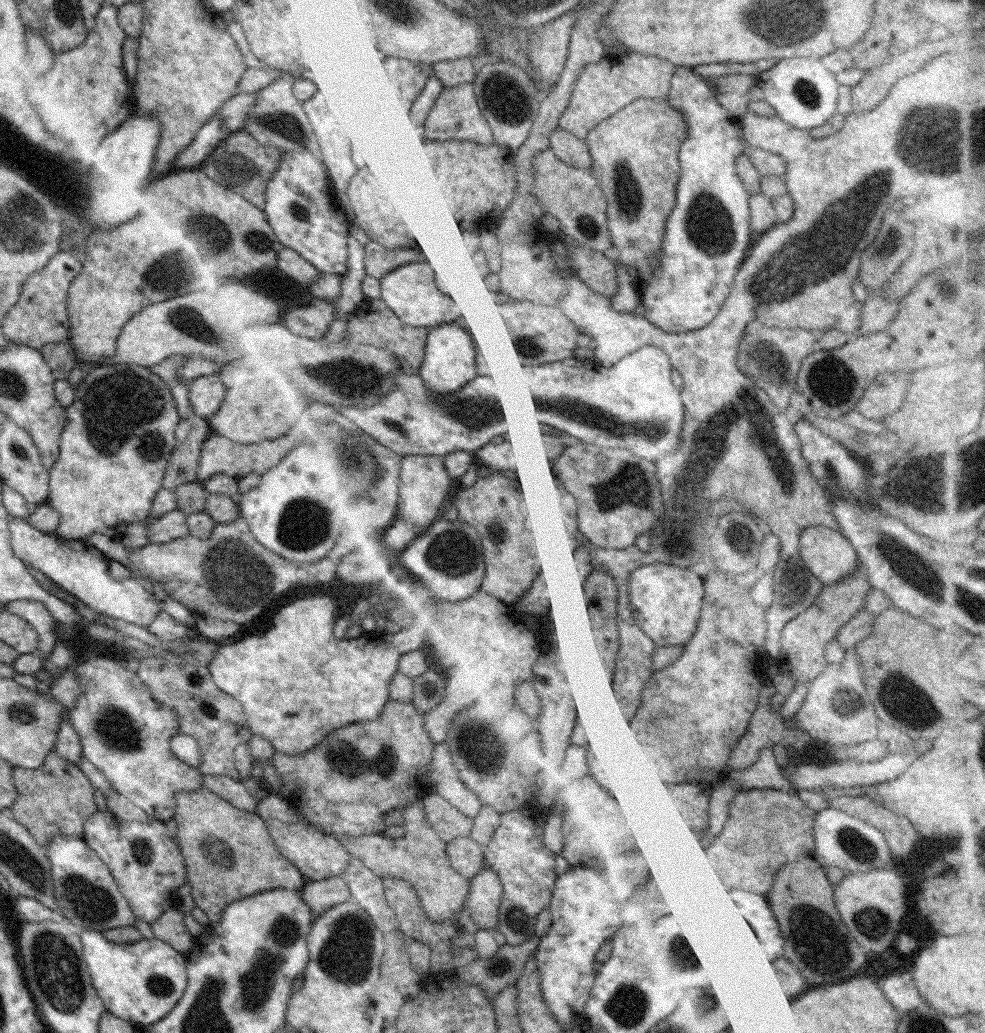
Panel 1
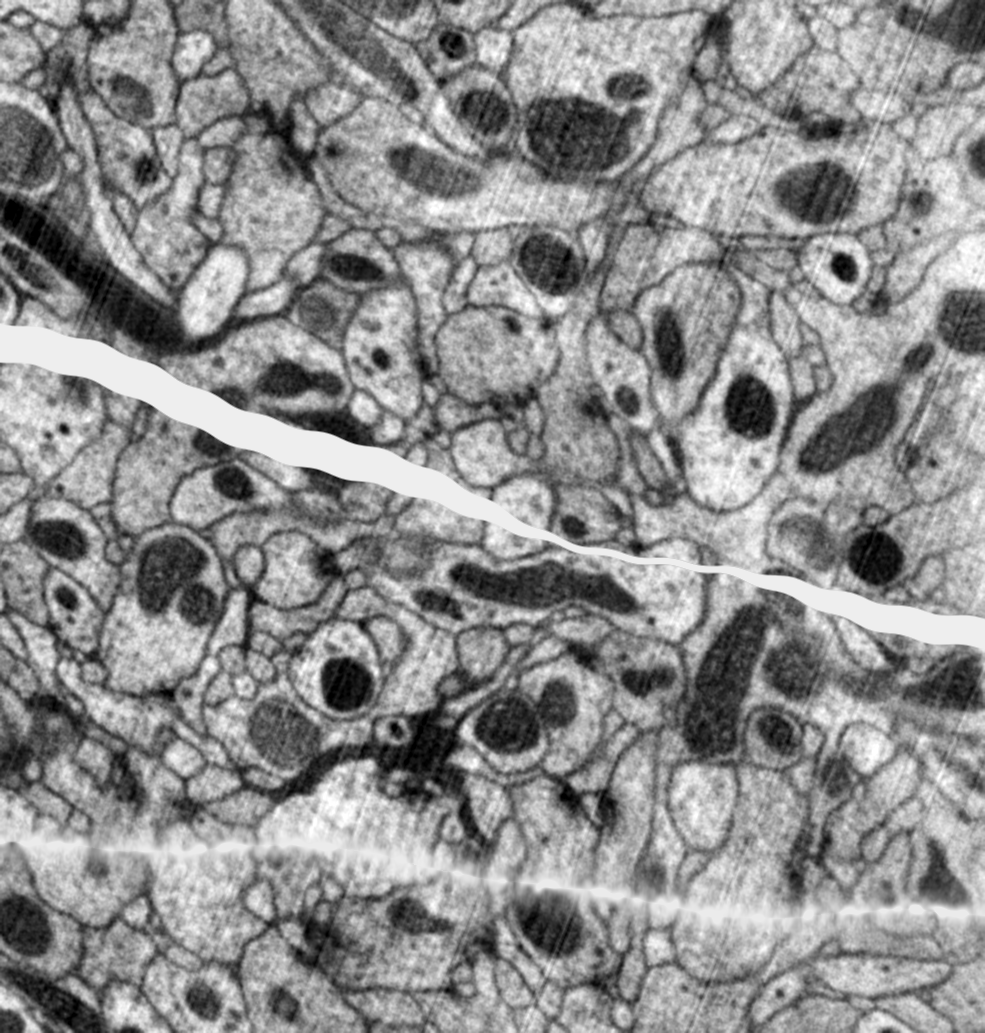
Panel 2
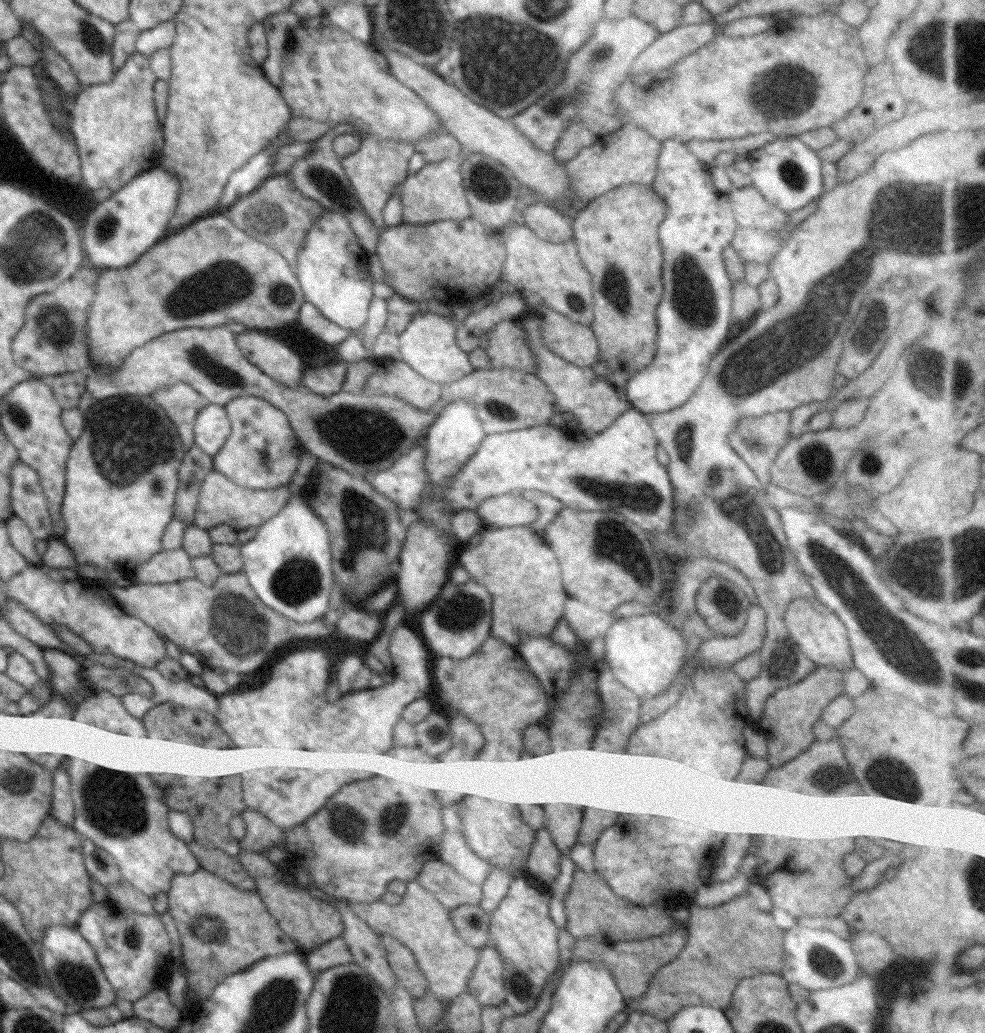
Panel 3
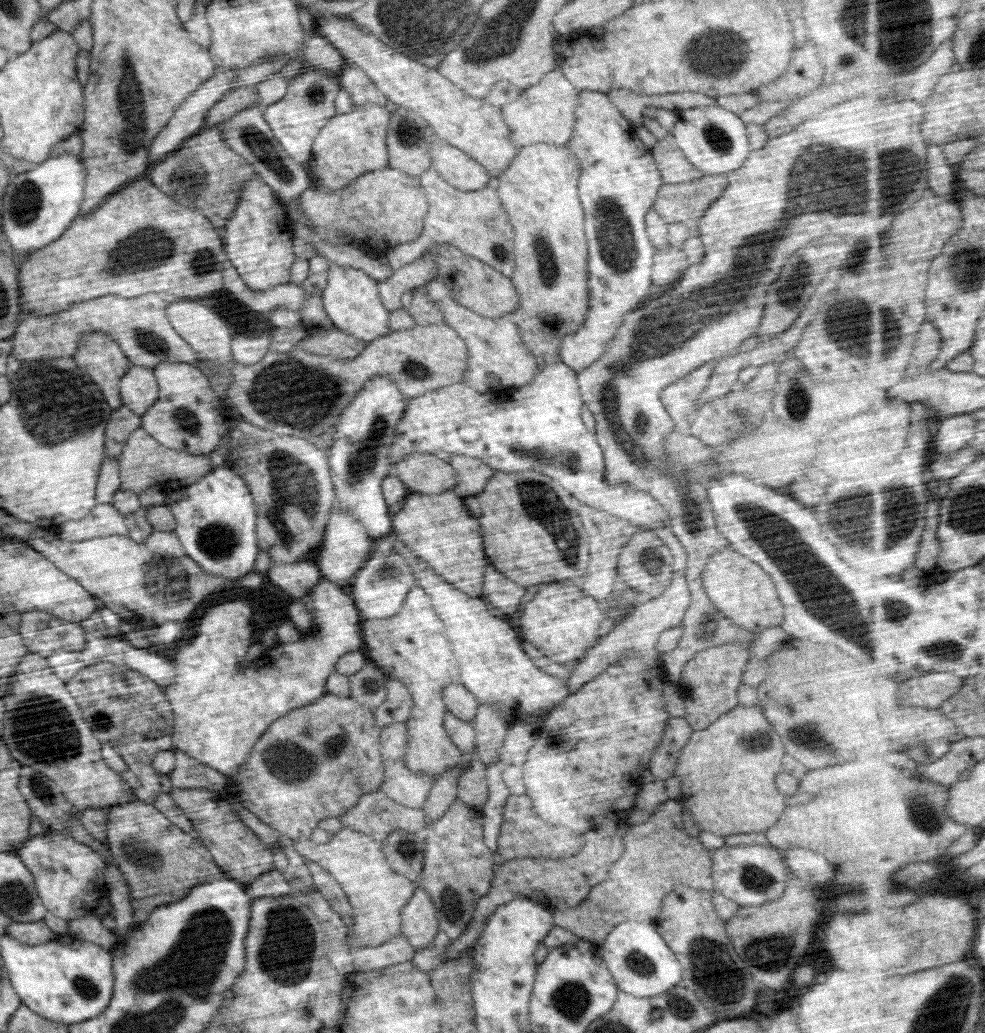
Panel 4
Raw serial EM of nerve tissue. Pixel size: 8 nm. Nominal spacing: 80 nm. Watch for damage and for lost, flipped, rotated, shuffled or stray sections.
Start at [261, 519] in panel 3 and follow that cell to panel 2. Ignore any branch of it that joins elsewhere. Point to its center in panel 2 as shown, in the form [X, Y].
[281, 624]

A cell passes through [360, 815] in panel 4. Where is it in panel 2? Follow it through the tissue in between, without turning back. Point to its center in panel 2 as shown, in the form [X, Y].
[517, 994]

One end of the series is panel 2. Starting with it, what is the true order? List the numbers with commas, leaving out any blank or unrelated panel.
2, 1, 3, 4

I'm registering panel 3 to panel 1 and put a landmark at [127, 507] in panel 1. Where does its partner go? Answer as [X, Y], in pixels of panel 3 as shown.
[134, 547]

